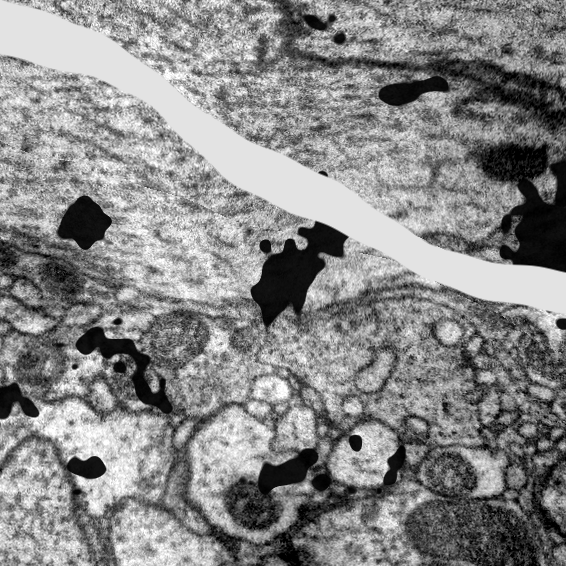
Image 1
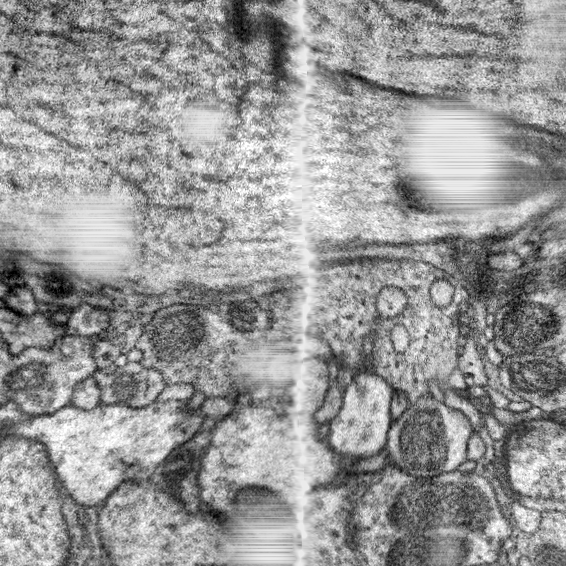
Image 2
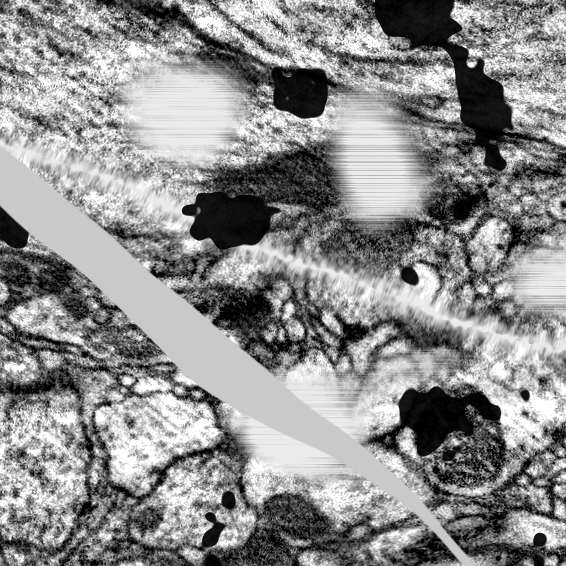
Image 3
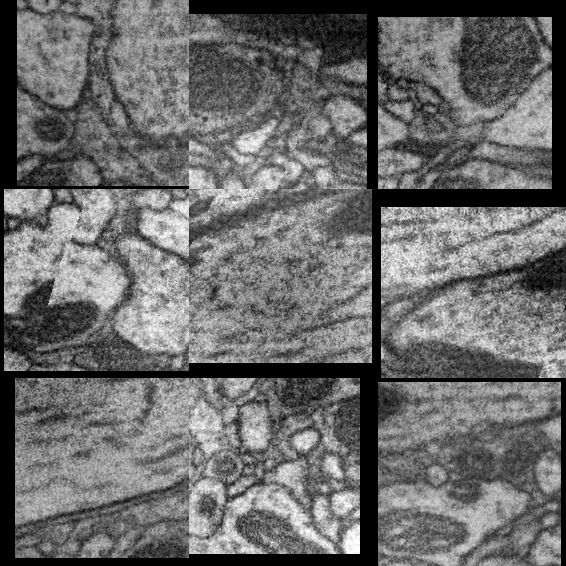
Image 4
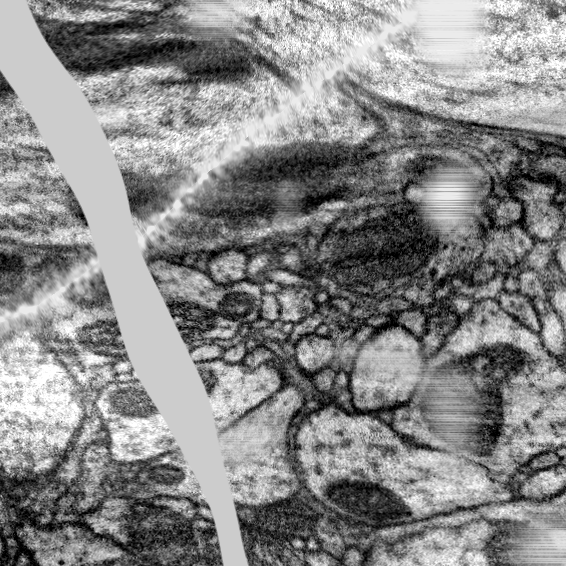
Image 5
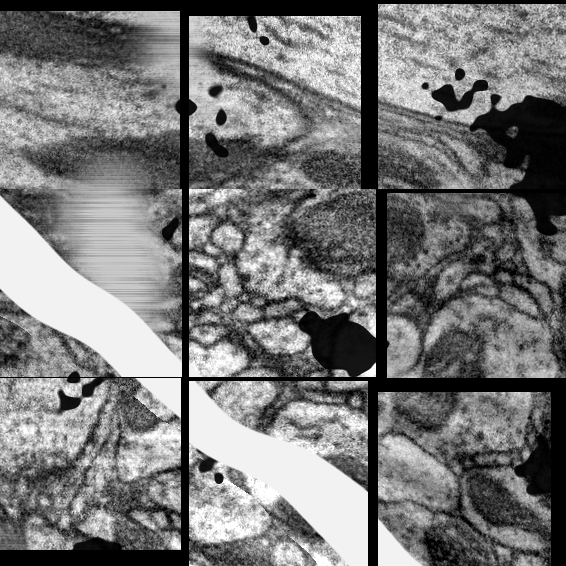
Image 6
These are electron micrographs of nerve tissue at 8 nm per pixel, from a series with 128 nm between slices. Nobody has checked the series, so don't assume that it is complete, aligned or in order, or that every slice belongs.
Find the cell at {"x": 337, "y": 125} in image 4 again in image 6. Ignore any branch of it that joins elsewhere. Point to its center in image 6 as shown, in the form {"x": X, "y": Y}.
{"x": 196, "y": 232}

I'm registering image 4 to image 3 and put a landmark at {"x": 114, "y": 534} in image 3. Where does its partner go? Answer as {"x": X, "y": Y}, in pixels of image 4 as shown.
{"x": 95, "y": 148}

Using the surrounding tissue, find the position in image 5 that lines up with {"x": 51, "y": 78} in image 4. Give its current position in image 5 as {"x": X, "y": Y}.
{"x": 146, "y": 438}

